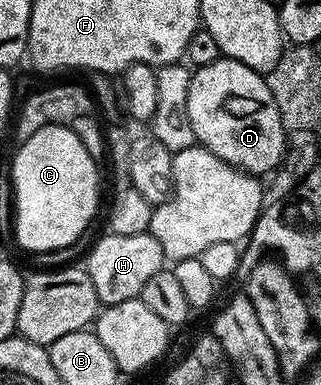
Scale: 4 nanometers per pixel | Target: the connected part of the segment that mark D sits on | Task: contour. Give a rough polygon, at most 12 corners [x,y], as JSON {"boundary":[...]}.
{"boundary":[[221,56],[193,73],[197,143],[257,176],[286,131],[265,75]]}

